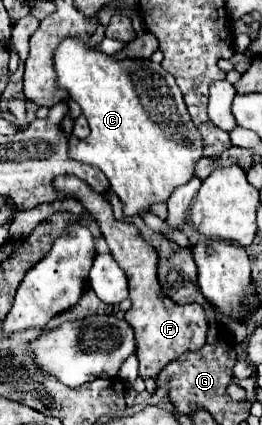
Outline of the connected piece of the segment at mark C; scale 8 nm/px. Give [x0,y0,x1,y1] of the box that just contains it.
[54,36,202,214]

